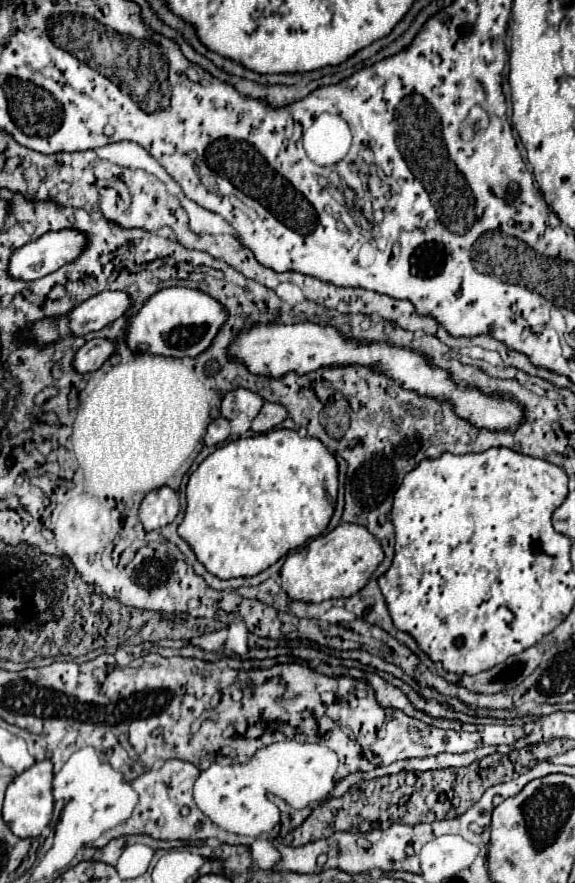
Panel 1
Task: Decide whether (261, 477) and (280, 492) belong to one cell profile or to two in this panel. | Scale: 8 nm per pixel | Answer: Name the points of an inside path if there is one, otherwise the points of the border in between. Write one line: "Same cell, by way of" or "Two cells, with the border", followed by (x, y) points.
Same cell, by way of (281, 473)

